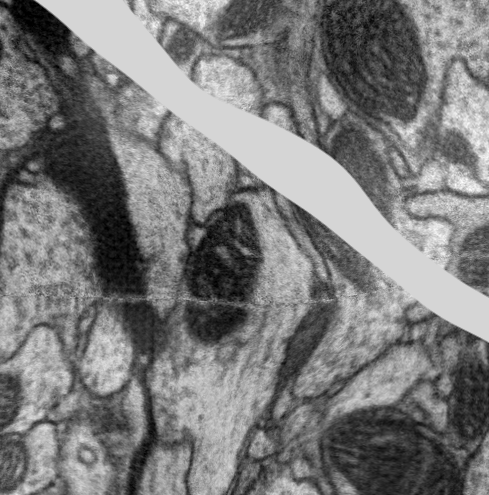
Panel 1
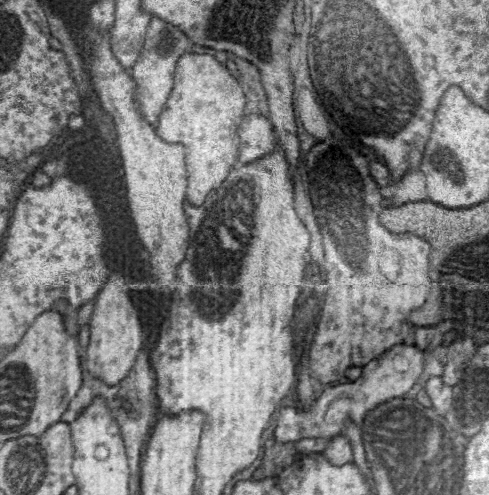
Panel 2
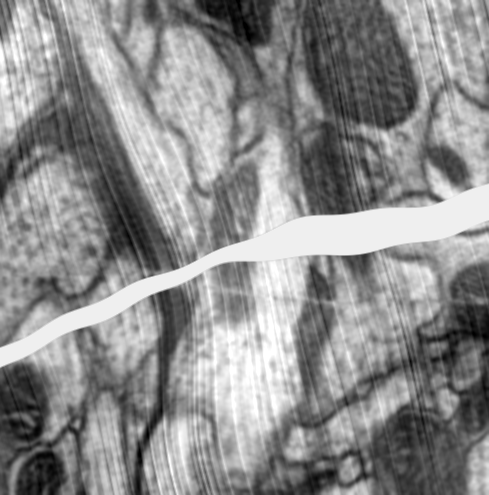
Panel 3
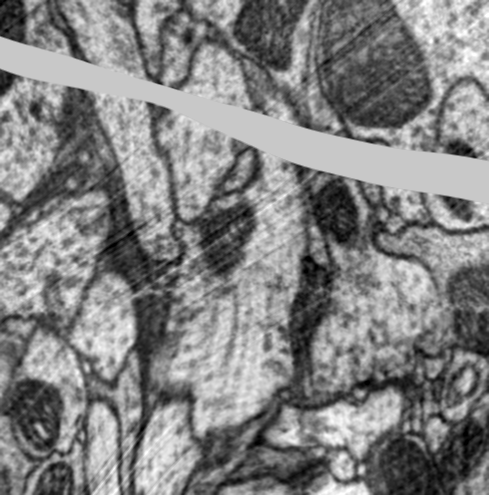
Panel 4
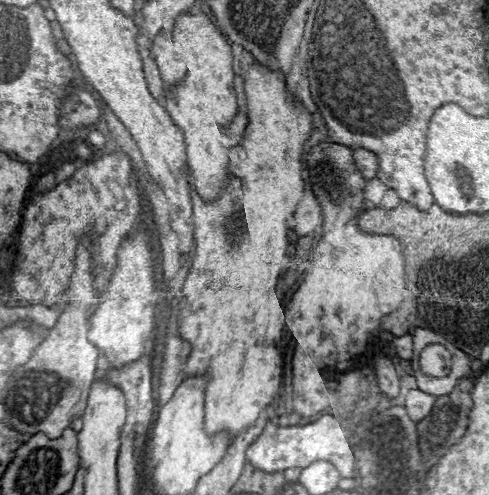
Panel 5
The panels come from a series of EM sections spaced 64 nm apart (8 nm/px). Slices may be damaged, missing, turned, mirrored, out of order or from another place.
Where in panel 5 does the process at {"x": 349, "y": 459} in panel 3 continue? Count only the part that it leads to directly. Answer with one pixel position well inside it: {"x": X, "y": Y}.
{"x": 319, "y": 479}

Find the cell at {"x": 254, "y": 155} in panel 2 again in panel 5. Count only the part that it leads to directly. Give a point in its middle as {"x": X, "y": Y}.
{"x": 233, "y": 135}

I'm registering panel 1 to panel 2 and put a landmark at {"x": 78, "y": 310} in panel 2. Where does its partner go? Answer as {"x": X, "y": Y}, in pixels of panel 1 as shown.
{"x": 77, "y": 322}

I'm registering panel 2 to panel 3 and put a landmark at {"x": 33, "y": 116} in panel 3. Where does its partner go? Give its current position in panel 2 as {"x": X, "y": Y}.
{"x": 45, "y": 142}

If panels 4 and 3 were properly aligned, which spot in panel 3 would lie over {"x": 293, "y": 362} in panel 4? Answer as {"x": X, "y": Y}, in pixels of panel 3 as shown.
{"x": 299, "y": 381}

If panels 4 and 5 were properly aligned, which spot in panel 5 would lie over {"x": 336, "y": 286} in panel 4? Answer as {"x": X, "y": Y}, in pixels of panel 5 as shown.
{"x": 317, "y": 260}

